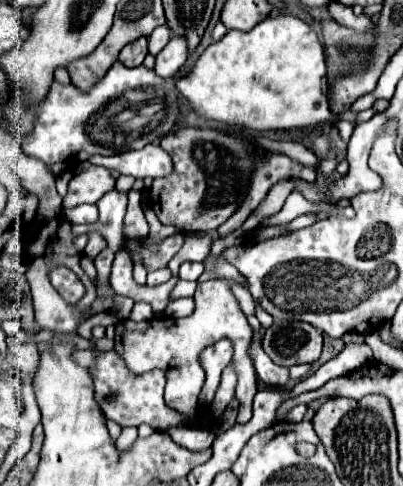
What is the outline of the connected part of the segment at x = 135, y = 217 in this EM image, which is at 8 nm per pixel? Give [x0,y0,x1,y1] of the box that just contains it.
[124,190,150,238]

